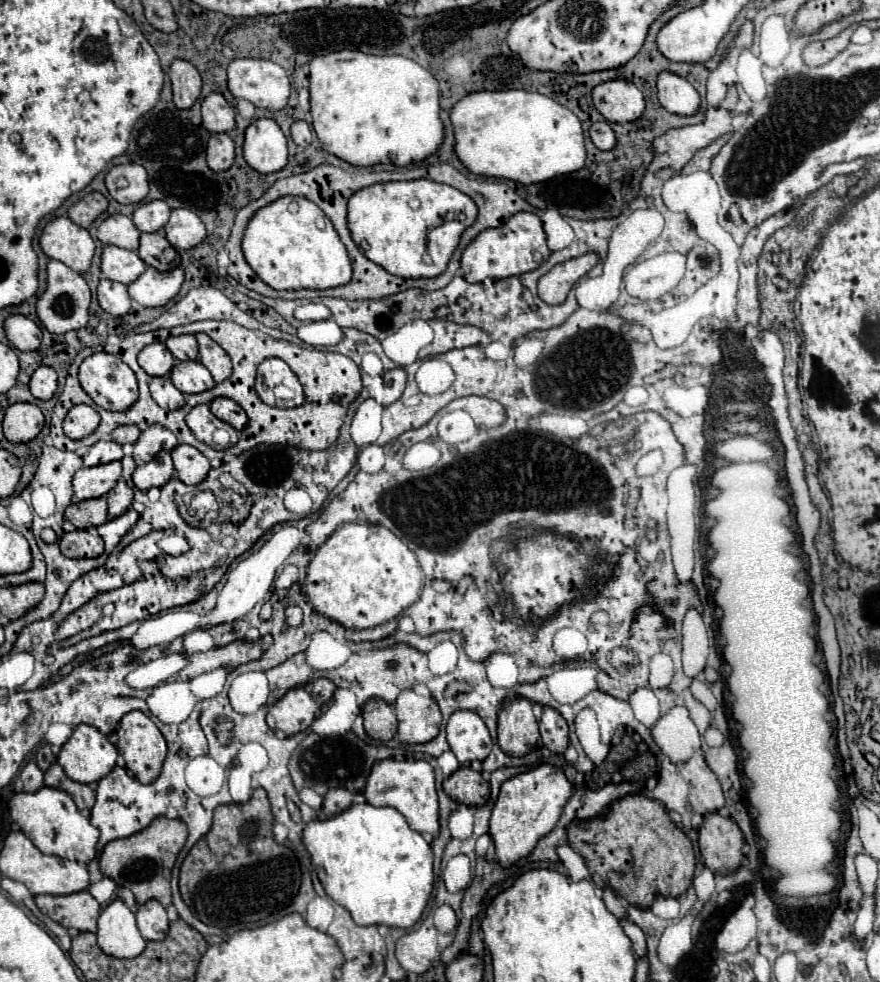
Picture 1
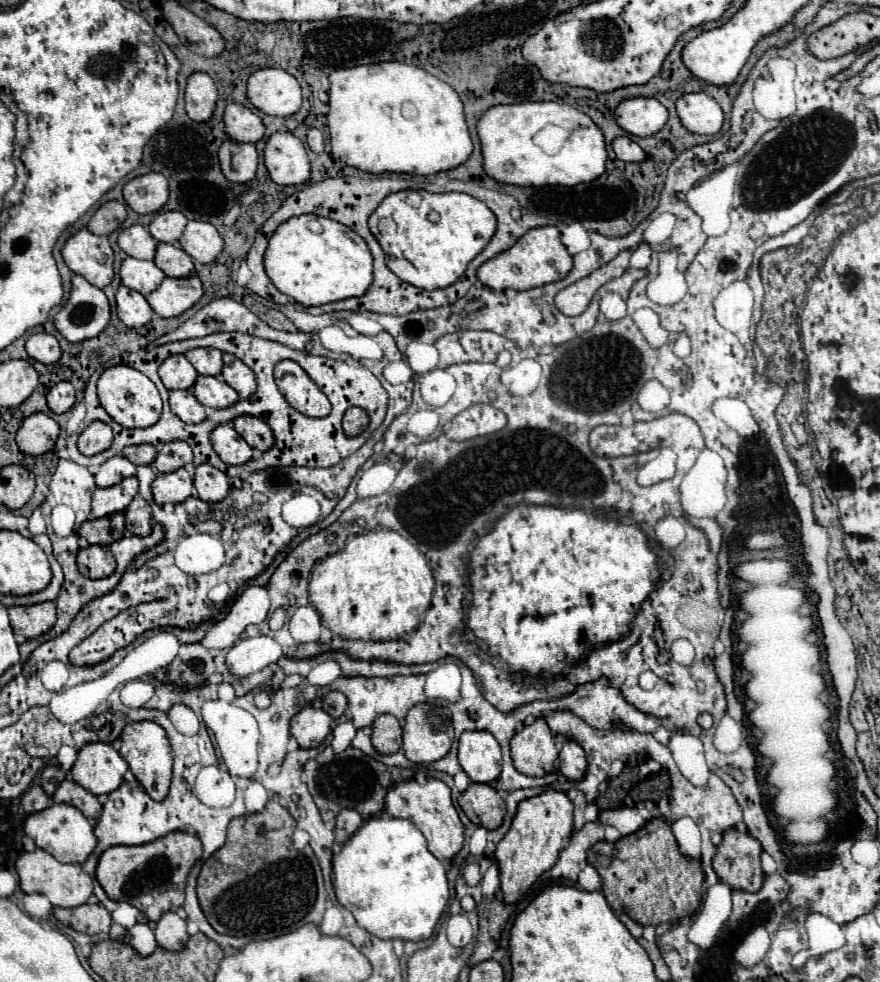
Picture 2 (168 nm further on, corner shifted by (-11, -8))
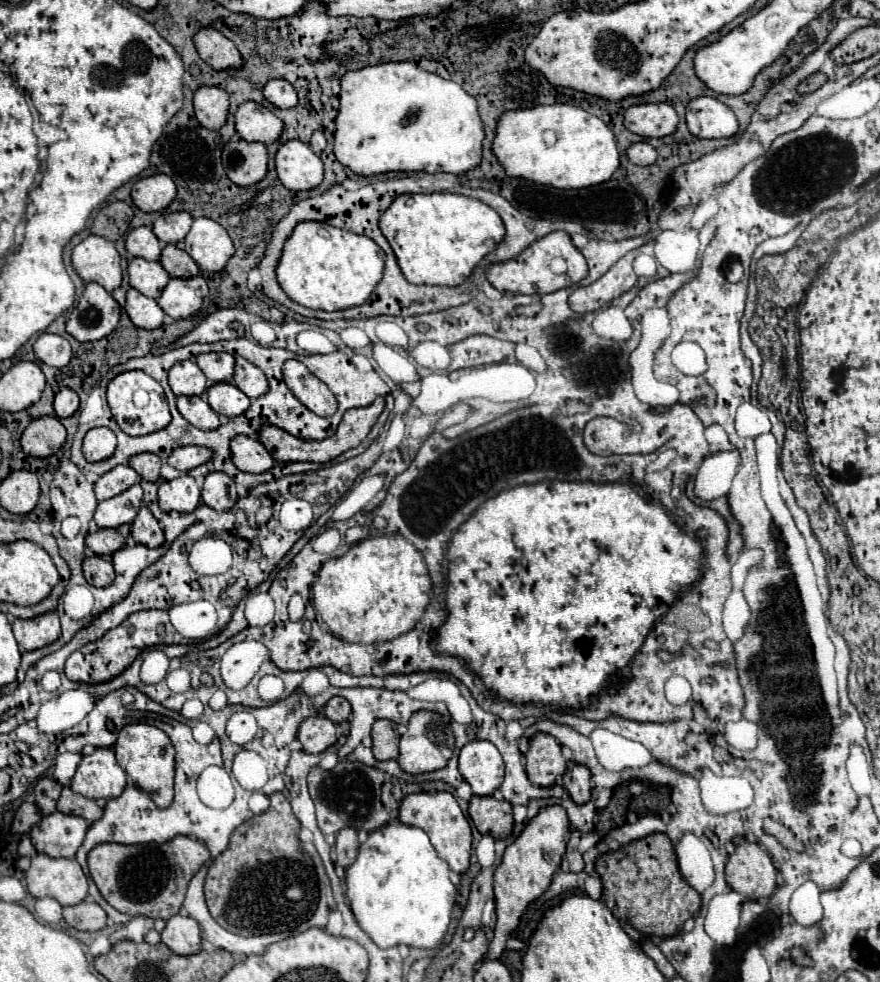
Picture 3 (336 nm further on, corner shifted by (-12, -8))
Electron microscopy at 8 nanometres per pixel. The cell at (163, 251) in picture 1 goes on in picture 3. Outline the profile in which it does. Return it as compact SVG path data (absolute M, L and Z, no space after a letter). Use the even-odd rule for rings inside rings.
M166 245L162 249L160 263L170 277L196 277L200 273L194 259L176 245Z

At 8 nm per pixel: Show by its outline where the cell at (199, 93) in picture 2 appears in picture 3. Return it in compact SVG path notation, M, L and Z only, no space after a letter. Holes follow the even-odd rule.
M200 87L194 95L196 119L206 129L220 129L228 119L228 93L220 87Z

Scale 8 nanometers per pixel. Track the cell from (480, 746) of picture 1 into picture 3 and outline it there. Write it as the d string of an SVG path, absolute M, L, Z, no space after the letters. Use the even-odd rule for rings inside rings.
M470 741L462 747L458 769L478 797L492 795L504 779L504 761L490 741Z

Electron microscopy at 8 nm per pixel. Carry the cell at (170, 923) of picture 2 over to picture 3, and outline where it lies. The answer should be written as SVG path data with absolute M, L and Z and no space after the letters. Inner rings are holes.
M174 915L168 919L162 931L162 943L166 943L176 955L194 955L202 949L202 931L192 917Z

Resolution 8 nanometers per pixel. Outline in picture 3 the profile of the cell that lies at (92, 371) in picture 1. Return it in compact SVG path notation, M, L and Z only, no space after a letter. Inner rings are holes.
M126 371L116 375L108 385L108 405L112 409L118 427L132 437L142 437L160 431L172 421L164 389L160 387L158 381L154 381L144 371Z

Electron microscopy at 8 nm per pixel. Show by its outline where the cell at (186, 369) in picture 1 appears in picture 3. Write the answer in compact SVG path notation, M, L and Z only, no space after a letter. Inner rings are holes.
M216 383L208 387L208 403L218 415L236 417L246 413L250 399L234 383Z

